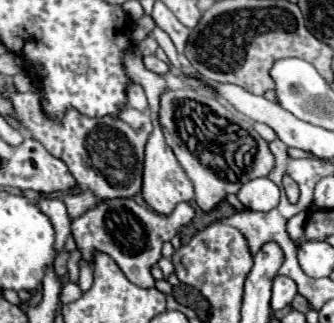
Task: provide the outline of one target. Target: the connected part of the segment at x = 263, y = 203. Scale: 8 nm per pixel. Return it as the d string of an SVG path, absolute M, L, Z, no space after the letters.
M256 178L256 180L250 180L246 186L242 186L242 190L238 192L238 198L250 210L268 212L278 206L280 188L268 178Z

